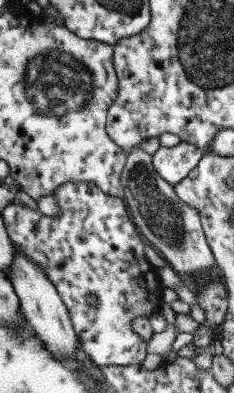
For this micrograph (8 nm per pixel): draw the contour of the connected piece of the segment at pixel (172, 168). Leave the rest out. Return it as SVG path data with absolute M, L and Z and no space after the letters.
M180 141L172 147L160 146L152 155L151 162L156 176L173 186L196 167L202 155L197 147Z

